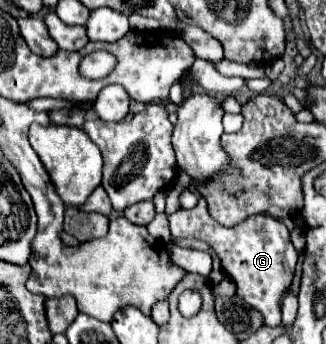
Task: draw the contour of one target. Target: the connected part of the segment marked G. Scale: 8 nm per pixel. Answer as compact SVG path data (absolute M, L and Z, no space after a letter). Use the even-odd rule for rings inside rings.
M204 197L198 199L194 209L178 209L168 215L168 219L170 231L176 239L194 237L210 245L210 249L218 255L224 273L236 283L236 295L262 313L266 327L280 325L280 301L294 279L298 261L298 251L294 249L288 227L282 221L270 215L252 215L240 225L224 227L208 215L208 203Z

